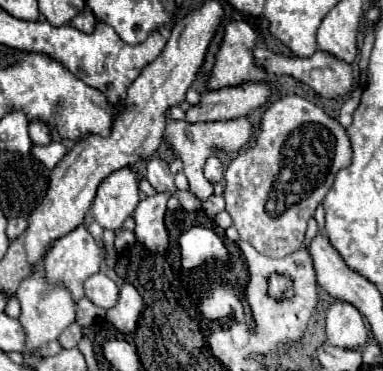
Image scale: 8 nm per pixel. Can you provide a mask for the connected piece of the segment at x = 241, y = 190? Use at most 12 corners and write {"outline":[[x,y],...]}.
{"outline":[[311,101],[269,105],[225,173],[227,213],[267,257],[351,165],[347,131]]}

